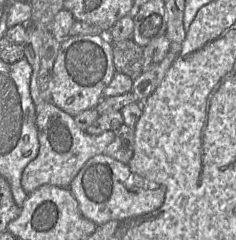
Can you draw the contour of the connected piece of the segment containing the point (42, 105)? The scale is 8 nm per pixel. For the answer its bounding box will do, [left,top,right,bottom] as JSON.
[21,24,115,194]

